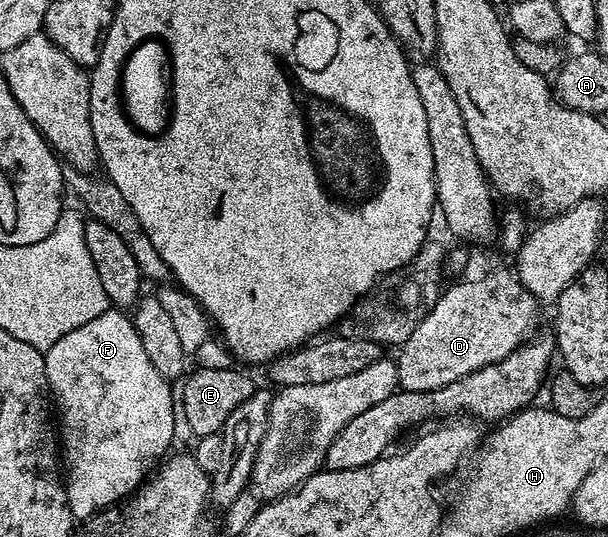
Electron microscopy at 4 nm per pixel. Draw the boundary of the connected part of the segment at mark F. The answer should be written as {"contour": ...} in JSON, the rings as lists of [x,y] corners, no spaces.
{"contour":[[[109,309],[101,313],[101,317],[85,321],[81,329],[65,333],[65,337],[58,339],[45,352],[43,360],[50,398],[57,411],[59,406],[63,414],[61,455],[65,460],[67,504],[72,520],[82,521],[126,499],[172,450],[175,419],[177,423],[177,399],[171,396],[172,384],[163,379],[149,362],[145,348],[141,345],[141,337],[137,337],[134,322],[118,309]]]}

